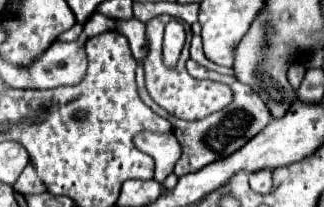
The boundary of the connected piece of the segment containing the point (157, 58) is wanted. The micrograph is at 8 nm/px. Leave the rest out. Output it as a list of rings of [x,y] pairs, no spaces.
[[[157,16],[153,20],[147,22],[147,40],[149,40],[149,50],[143,62],[163,62],[162,44],[163,44],[163,32],[165,24],[173,20],[169,16]]]

